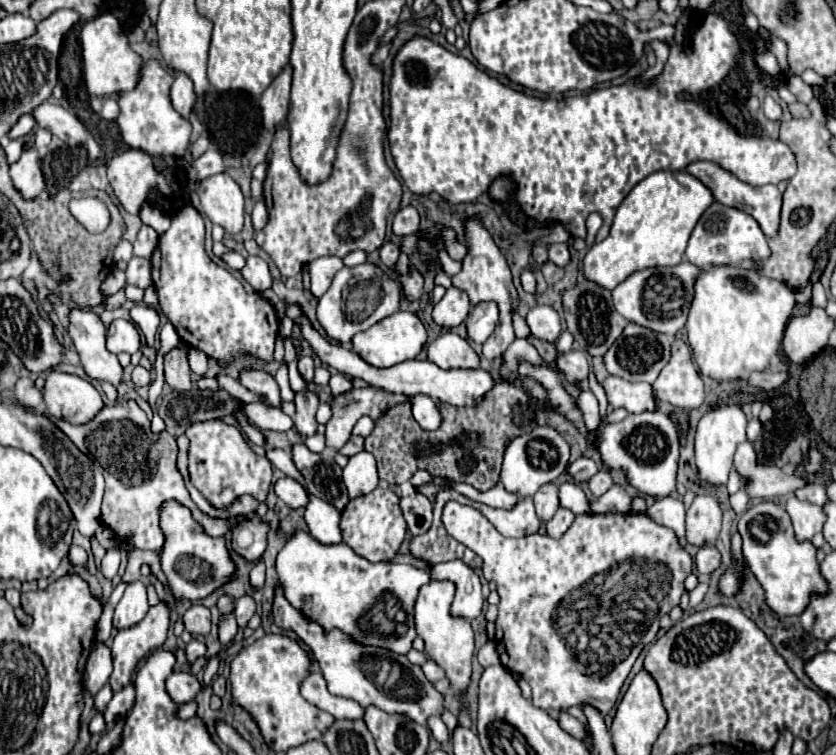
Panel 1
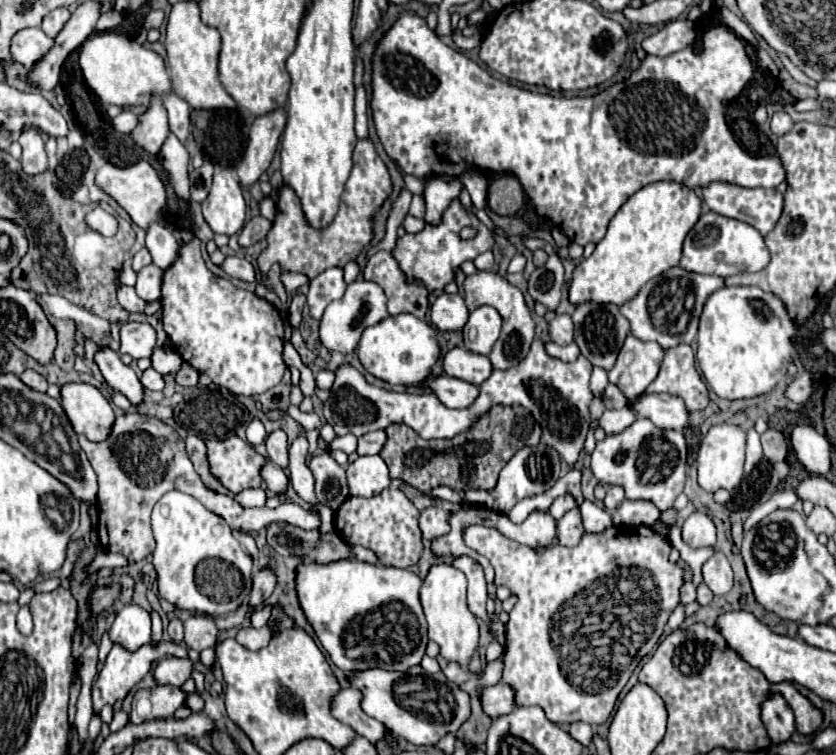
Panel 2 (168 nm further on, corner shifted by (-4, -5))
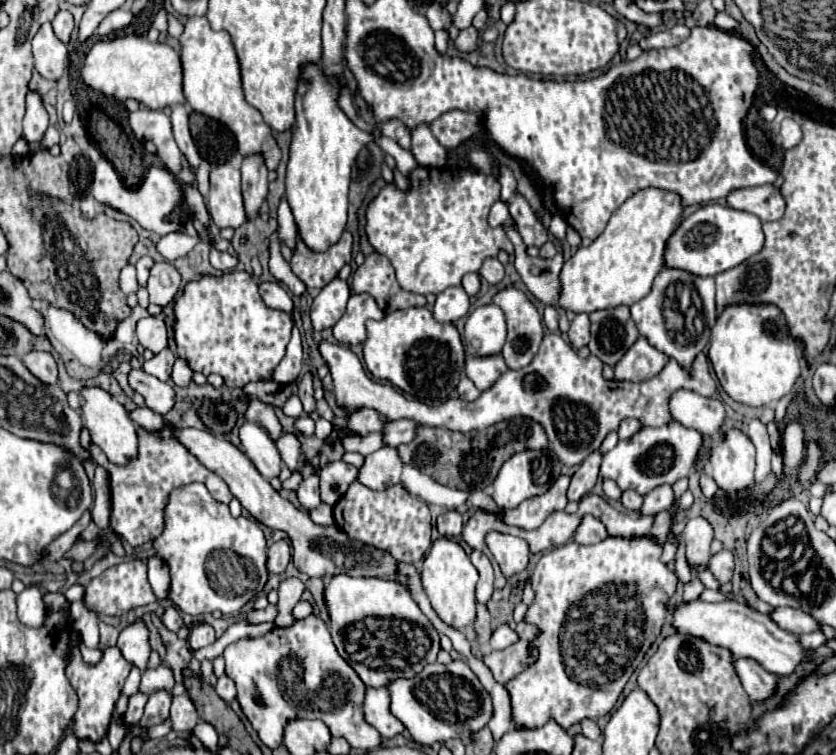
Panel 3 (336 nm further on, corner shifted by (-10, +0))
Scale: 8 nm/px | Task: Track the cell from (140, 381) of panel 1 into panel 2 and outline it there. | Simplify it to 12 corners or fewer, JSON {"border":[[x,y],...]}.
{"border":[[152,367],[144,371],[140,383],[150,391],[164,389],[164,379]]}

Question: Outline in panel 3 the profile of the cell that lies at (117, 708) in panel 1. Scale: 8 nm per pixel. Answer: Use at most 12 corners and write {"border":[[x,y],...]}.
{"border":[[132,668],[122,692],[126,696],[138,692],[140,670]]}

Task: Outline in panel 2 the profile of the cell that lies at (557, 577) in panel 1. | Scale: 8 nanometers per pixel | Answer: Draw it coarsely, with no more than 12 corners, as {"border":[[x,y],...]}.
{"border":[[646,525],[462,539],[518,597],[502,681],[602,725],[680,605]]}

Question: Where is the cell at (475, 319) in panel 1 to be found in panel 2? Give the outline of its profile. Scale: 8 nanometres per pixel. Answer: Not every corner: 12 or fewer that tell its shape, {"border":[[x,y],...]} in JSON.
{"border":[[482,305],[464,325],[466,349],[488,355],[502,329],[500,313]]}

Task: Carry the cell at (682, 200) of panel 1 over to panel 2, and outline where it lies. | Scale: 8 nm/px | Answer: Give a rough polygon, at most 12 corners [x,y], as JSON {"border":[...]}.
{"border":[[682,183],[642,187],[574,269],[582,301],[630,301],[680,263],[700,215]]}

